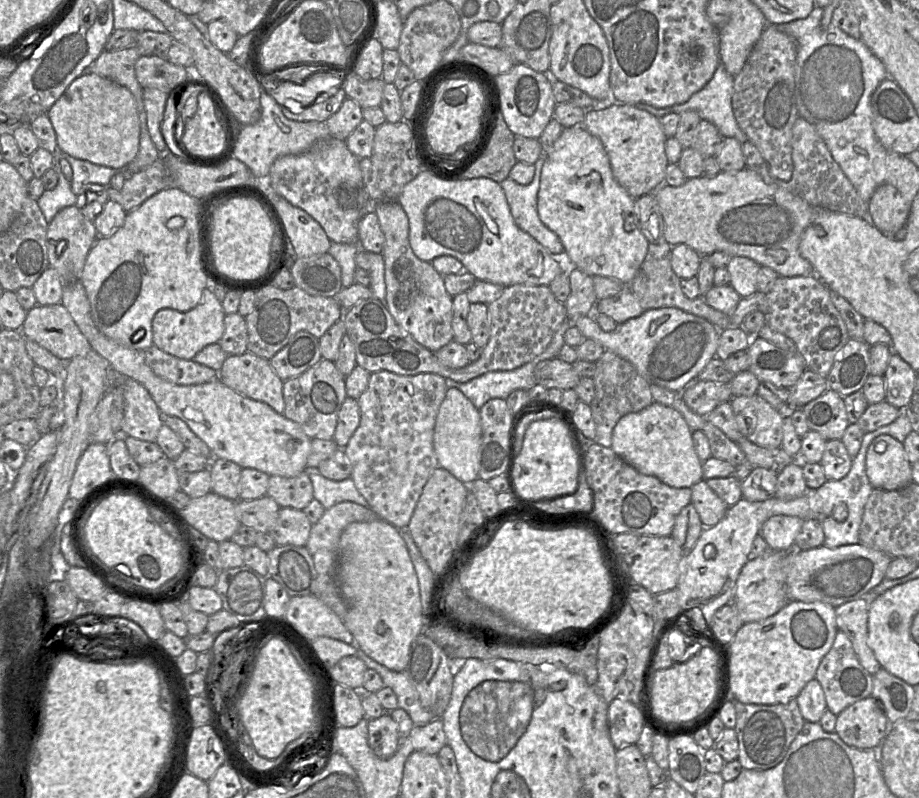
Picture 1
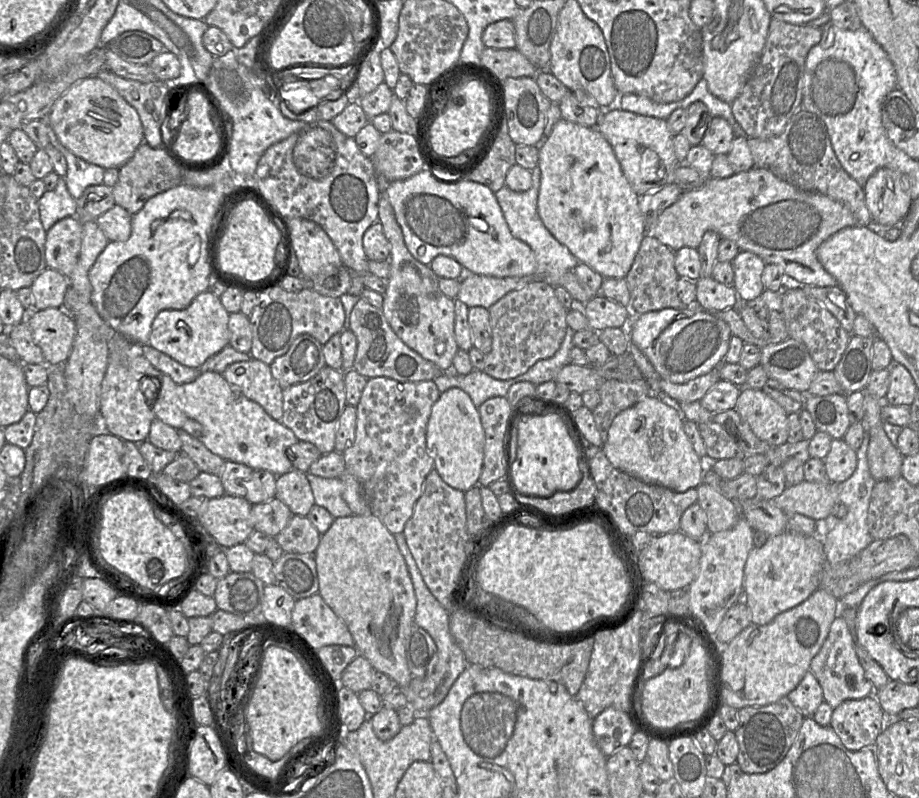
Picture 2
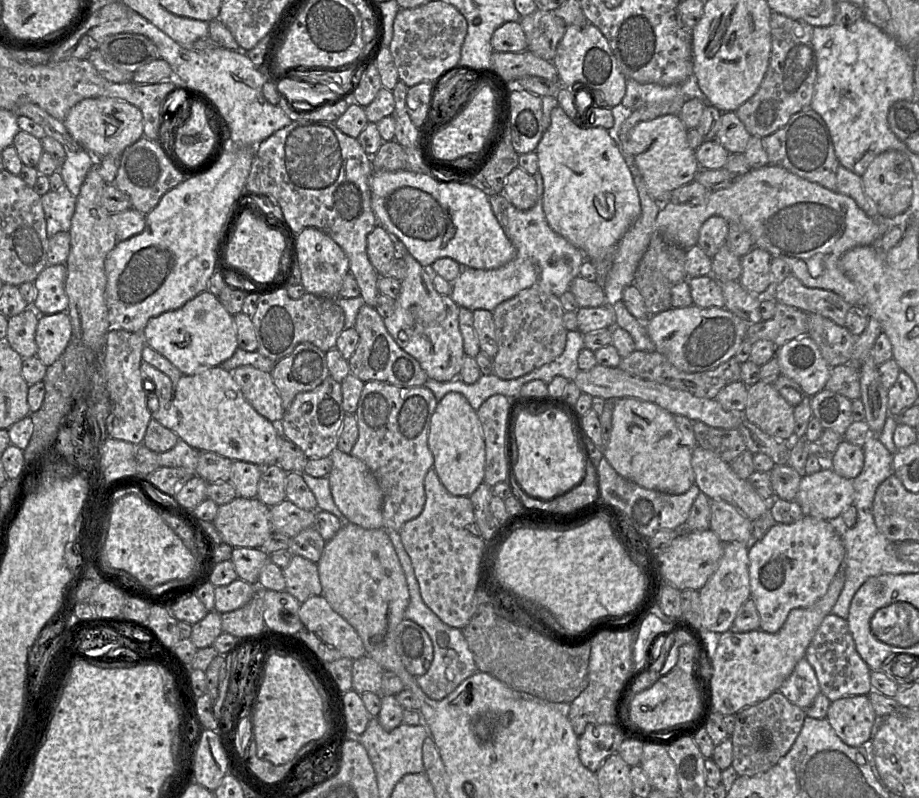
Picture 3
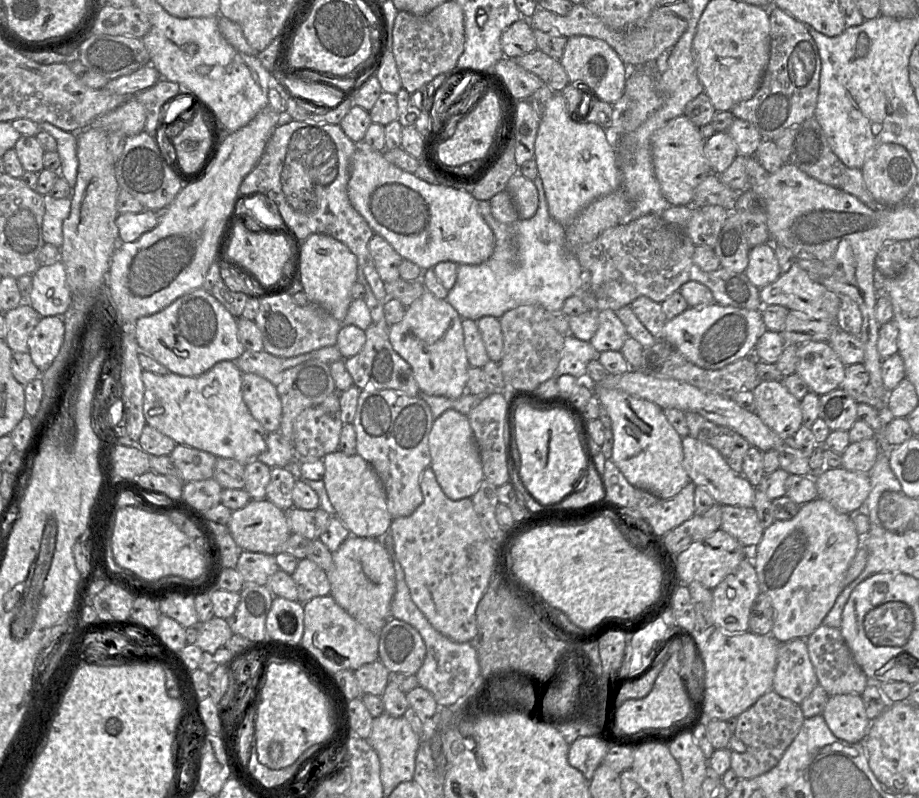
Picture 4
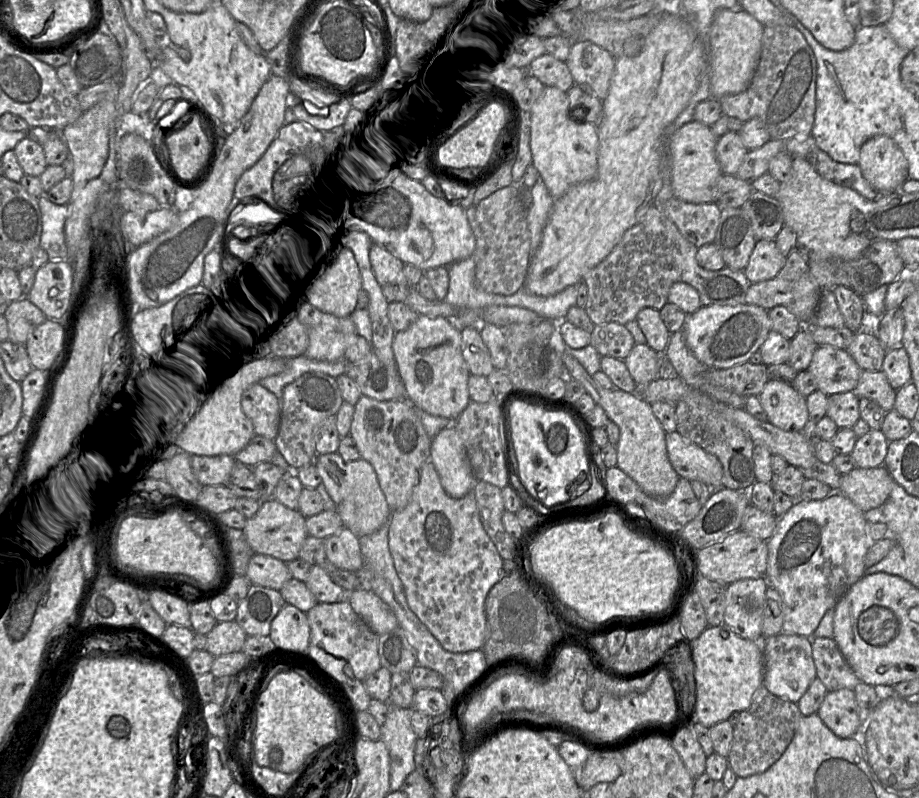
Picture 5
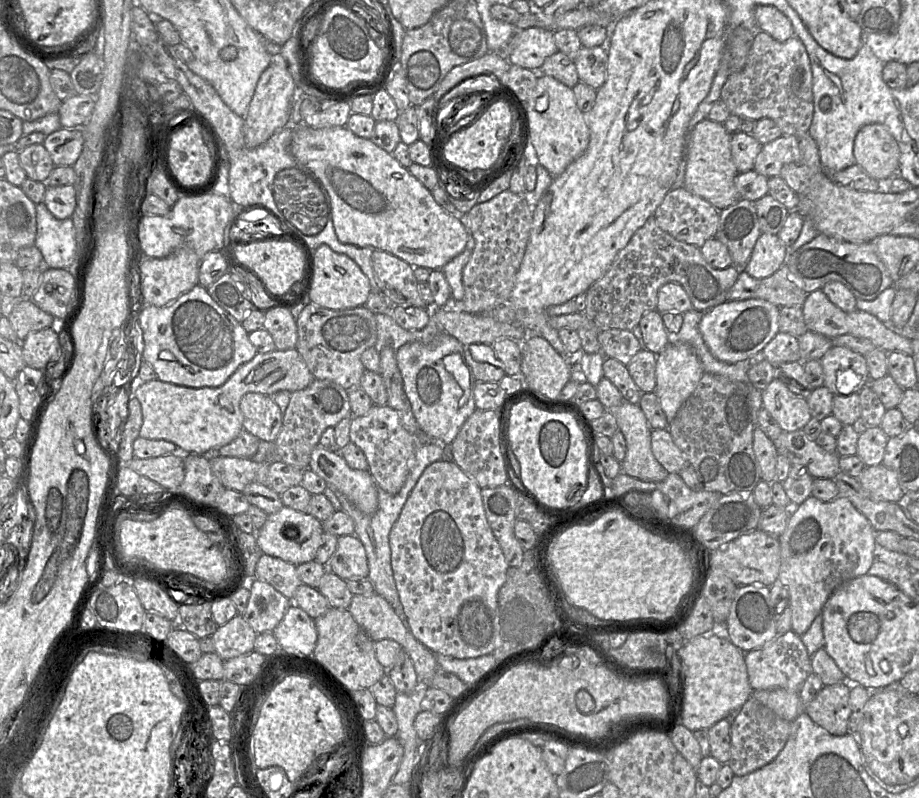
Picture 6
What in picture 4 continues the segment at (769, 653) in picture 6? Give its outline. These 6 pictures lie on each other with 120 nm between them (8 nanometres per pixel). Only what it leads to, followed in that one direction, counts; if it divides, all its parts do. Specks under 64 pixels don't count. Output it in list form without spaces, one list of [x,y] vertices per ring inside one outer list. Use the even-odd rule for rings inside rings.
[[[806,640],[780,643],[772,690],[800,705],[818,684]]]

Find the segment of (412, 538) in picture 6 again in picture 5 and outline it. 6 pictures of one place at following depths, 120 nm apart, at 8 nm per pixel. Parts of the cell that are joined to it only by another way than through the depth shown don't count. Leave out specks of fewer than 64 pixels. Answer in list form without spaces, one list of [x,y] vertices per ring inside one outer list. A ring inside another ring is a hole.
[[[427,460],[407,506],[391,512],[388,540],[408,606],[440,645],[452,653],[481,649],[487,638],[484,603],[490,589],[503,575],[503,559],[483,528],[474,492],[459,499],[450,497],[440,483],[434,464]]]

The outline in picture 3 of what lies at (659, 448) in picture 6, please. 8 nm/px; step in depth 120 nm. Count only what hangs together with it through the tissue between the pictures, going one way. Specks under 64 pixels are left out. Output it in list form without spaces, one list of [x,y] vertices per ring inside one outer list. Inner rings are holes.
[[[699,446],[691,450],[695,484],[706,496],[729,503],[751,521],[755,521],[770,510],[770,502],[760,497],[748,481],[739,478],[728,463]]]

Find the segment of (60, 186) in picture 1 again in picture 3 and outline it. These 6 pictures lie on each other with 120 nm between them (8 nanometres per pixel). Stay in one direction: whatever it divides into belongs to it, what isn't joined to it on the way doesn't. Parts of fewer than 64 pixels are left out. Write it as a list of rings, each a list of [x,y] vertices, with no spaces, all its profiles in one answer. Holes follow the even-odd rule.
[[[64,185],[56,191],[49,190],[41,197],[50,238],[60,231],[70,231],[77,197]]]

